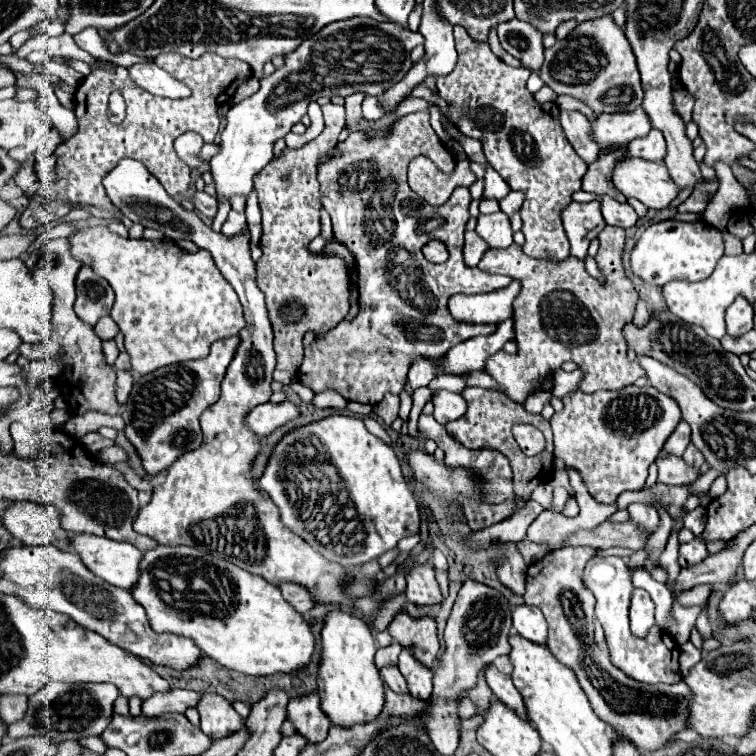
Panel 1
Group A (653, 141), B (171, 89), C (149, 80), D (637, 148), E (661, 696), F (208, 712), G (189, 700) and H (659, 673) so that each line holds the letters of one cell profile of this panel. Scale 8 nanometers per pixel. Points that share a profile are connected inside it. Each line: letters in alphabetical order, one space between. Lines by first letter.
A D
B C
E
F
G
H

